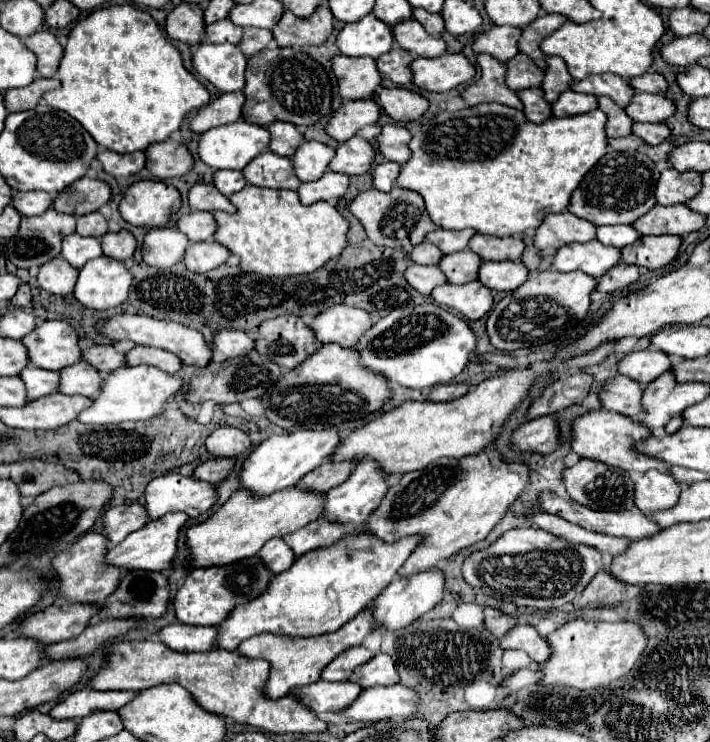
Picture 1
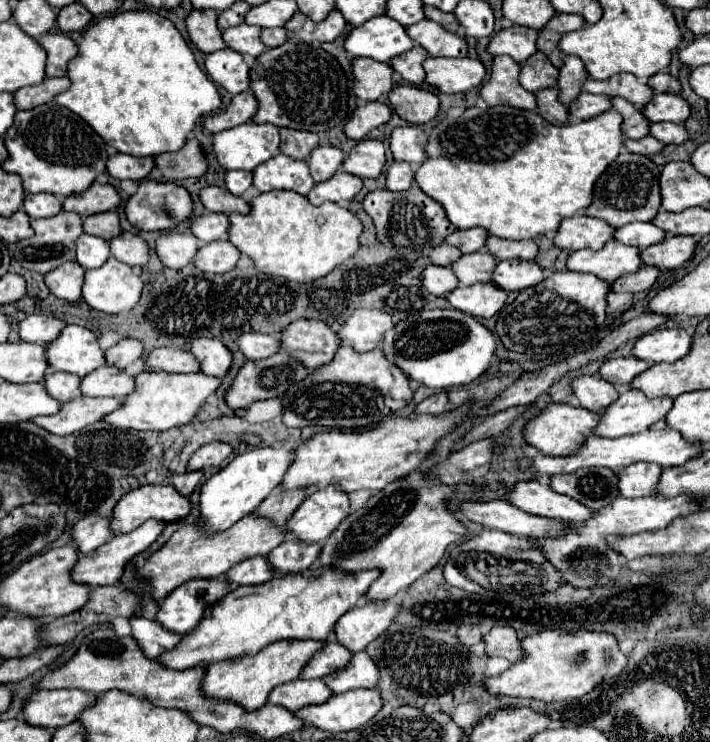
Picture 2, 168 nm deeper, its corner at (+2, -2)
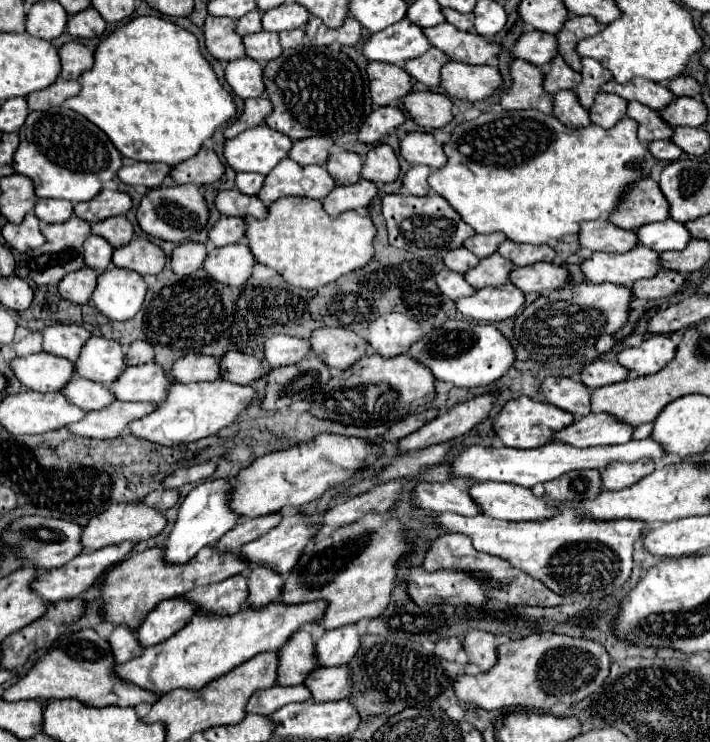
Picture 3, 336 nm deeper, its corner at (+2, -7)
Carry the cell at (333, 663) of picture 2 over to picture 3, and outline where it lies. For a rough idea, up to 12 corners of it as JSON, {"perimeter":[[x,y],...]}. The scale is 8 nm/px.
{"perimeter":[[297,631],[279,651],[279,685],[301,685],[313,669],[315,639]]}

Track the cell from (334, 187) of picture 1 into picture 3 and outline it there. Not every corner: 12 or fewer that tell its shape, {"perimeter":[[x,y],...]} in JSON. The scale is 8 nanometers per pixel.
{"perimeter":[[371,181],[335,187],[323,209],[329,215],[365,209],[377,195]]}

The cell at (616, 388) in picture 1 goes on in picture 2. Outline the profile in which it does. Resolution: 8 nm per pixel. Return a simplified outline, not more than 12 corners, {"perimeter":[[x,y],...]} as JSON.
{"perimeter":[[595,376],[575,378],[573,396],[591,412],[619,396],[615,386]]}

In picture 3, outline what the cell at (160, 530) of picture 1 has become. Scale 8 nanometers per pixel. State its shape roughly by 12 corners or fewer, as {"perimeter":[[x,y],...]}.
{"perimeter":[[135,543],[87,551],[43,571],[33,589],[49,603],[79,597]]}

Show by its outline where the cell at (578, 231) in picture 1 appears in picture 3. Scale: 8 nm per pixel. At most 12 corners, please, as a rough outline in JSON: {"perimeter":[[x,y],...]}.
{"perimeter":[[583,221],[579,243],[589,251],[625,253],[633,231],[609,221]]}

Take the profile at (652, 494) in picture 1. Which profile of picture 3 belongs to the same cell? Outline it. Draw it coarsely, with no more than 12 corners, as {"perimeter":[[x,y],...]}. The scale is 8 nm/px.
{"perimeter":[[651,459],[611,463],[603,473],[607,491],[631,487],[653,471]]}

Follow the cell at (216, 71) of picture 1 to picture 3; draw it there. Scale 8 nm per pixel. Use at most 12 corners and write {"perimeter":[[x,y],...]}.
{"perimeter":[[229,61],[225,81],[235,95],[263,95],[261,65]]}

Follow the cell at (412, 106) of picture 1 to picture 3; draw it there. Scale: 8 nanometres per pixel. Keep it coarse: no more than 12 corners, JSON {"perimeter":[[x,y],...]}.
{"perimeter":[[411,91],[403,107],[423,129],[451,121],[453,103],[433,91]]}

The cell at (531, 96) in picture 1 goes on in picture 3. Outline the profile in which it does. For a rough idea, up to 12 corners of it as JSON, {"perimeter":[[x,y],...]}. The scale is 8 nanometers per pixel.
{"perimeter":[[573,91],[553,95],[553,115],[567,127],[591,125]]}

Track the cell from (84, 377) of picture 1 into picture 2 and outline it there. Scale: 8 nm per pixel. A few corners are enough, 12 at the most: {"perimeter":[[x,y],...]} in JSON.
{"perimeter":[[101,366],[83,378],[85,396],[135,392],[135,376]]}

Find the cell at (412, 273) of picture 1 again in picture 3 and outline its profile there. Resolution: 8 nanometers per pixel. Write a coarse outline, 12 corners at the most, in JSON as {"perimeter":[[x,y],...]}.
{"perimeter":[[451,269],[439,271],[435,283],[449,299],[471,295],[463,275]]}

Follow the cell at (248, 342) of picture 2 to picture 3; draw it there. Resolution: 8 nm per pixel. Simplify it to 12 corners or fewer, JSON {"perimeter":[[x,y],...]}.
{"perimeter":[[273,335],[263,353],[271,367],[293,365],[311,351],[305,339]]}

